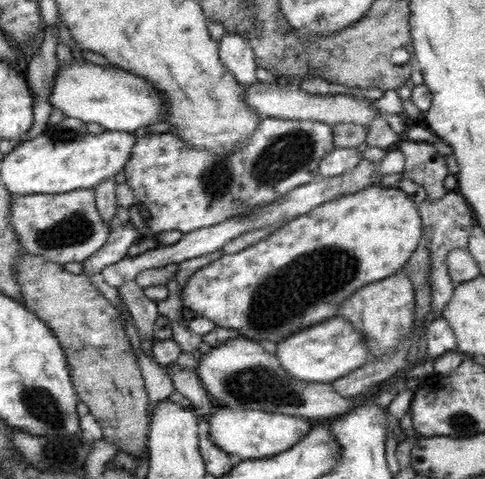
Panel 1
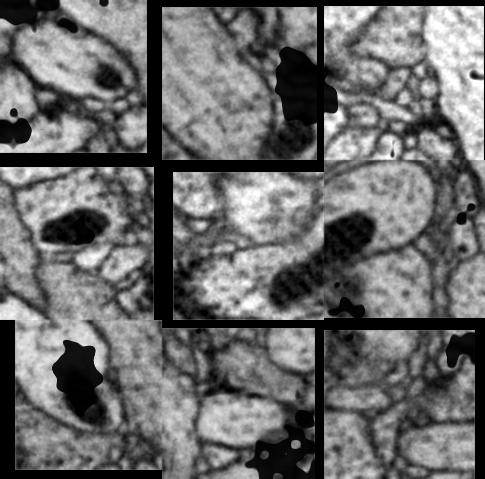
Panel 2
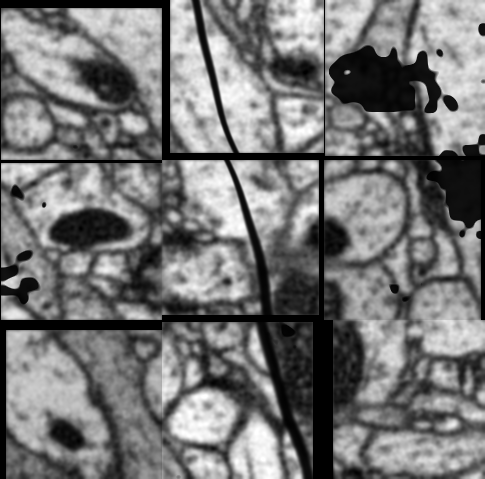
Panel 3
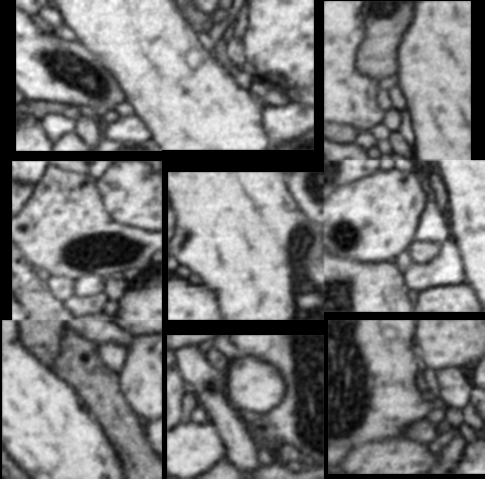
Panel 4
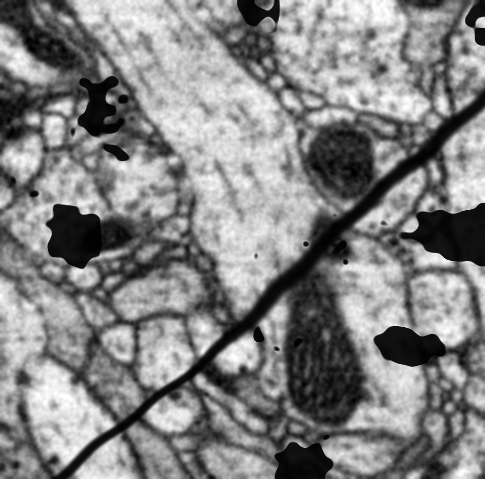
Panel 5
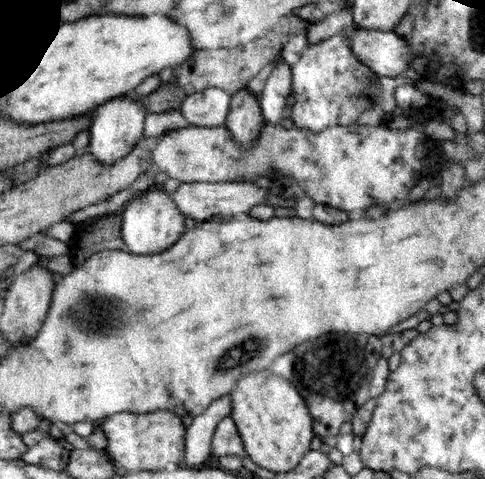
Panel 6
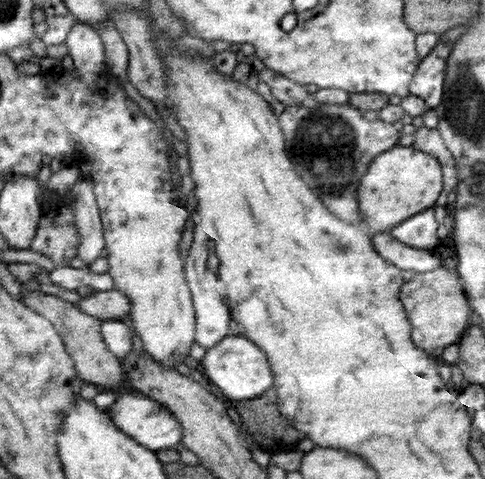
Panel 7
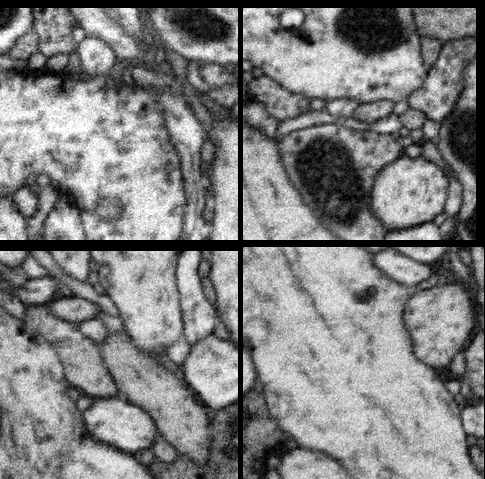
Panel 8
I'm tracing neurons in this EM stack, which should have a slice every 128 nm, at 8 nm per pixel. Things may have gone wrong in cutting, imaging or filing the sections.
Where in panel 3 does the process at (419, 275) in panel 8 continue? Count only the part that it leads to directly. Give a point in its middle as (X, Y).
(446, 265)

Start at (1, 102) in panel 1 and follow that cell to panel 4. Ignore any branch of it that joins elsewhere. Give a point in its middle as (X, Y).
(24, 146)

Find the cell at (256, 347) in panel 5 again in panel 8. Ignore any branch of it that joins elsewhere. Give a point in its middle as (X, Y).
(217, 369)

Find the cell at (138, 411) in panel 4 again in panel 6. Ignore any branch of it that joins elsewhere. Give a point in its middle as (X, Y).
(345, 167)

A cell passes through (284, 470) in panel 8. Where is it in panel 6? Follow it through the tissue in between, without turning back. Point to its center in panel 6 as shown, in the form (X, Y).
(28, 297)

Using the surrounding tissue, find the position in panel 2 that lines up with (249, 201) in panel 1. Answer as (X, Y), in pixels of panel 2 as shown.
(268, 191)

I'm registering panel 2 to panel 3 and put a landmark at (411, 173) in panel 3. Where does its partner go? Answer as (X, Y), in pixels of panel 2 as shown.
(443, 159)

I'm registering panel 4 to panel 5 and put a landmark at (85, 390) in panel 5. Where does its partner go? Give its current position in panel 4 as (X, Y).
(72, 401)

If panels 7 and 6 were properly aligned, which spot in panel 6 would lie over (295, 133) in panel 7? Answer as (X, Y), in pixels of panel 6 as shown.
(351, 343)

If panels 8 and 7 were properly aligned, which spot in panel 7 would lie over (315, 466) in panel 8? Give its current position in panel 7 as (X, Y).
(326, 466)

